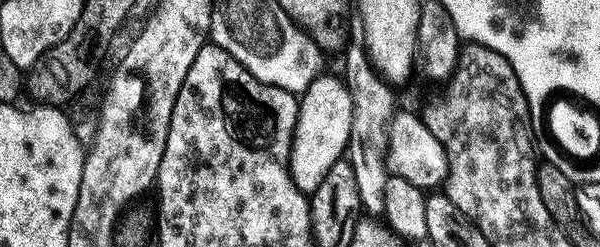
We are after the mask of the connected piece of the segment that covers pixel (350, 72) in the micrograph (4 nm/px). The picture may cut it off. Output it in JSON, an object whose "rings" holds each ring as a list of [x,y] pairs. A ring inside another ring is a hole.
{"rings":[[[362,42],[359,43],[353,44],[347,51],[345,82],[351,89],[355,112],[351,122],[351,140],[347,142],[345,155],[355,174],[362,210],[368,216],[379,217],[382,216],[385,205],[385,185],[389,178],[387,149],[391,141],[391,120],[395,116],[397,104],[395,95],[391,92],[392,84],[381,74],[368,48]]]}

